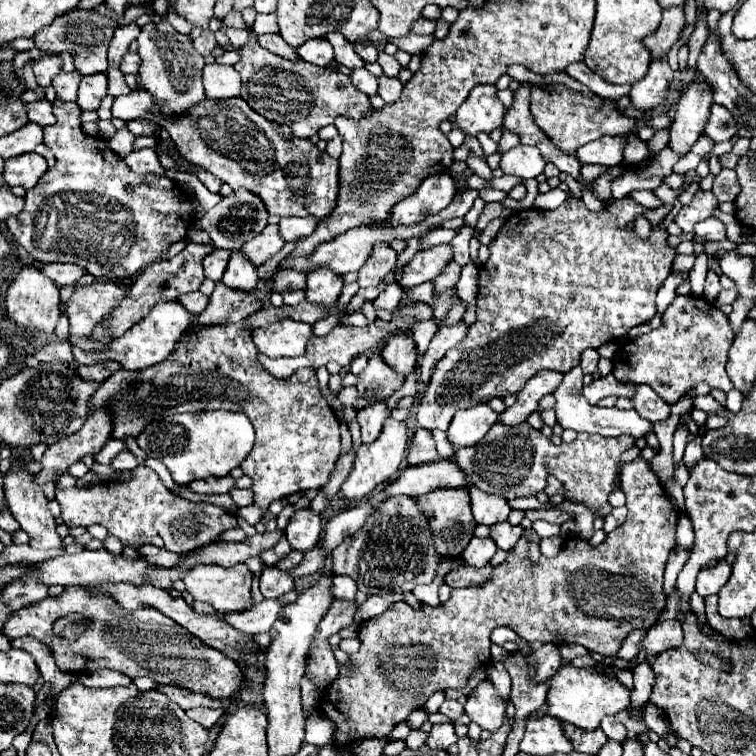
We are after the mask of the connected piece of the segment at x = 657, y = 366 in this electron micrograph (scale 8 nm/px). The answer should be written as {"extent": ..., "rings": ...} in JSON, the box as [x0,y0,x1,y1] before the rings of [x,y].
{"extent":[613,294,735,404],"rings":[[[677,294],[673,304],[663,312],[659,328],[623,344],[621,354],[613,362],[613,376],[617,380],[631,378],[637,384],[649,384],[667,404],[679,402],[699,382],[729,392],[733,382],[727,376],[725,364],[733,338],[735,332],[717,306],[705,298]]]}

